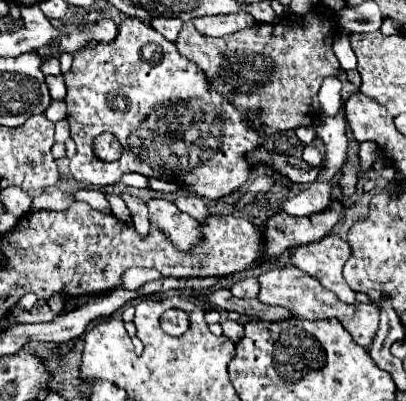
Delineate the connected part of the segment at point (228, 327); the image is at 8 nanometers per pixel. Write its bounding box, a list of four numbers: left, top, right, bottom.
[221,319,243,343]

